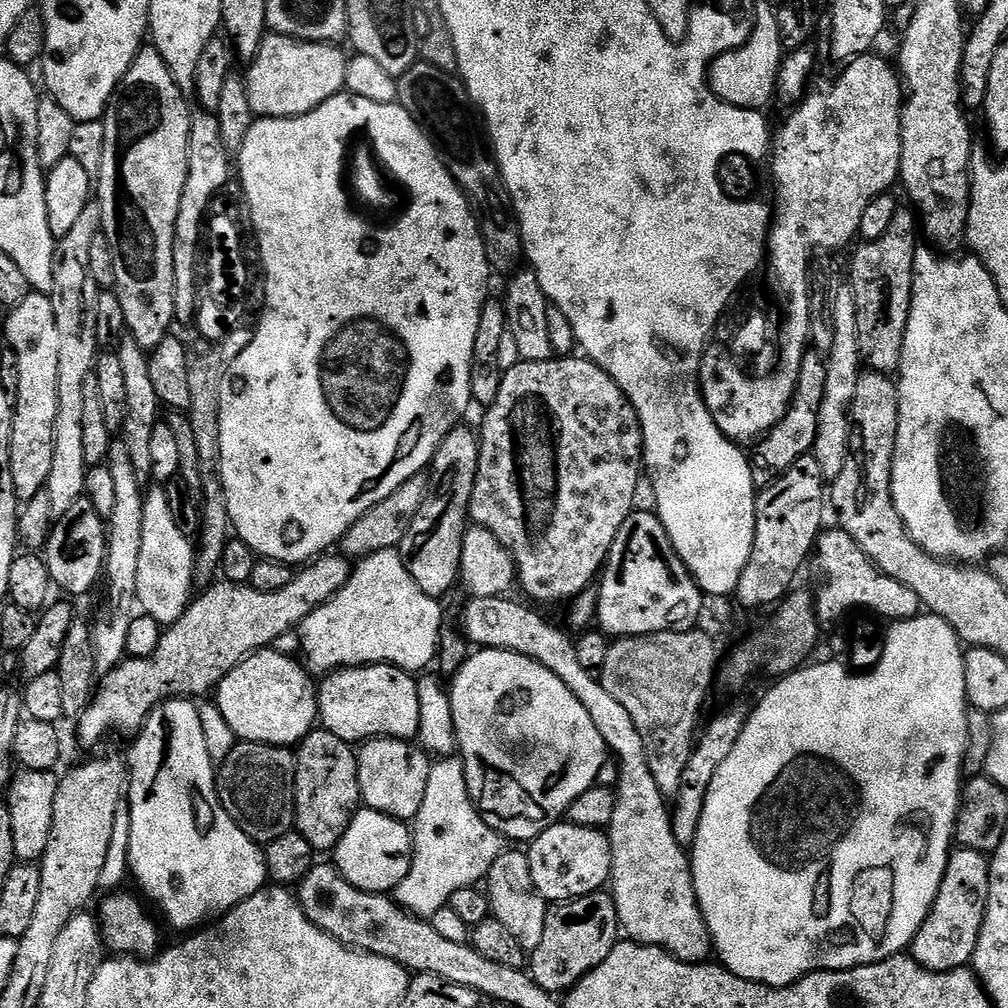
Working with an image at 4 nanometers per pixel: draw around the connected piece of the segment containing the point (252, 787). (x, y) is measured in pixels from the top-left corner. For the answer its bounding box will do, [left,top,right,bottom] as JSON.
[216,742,296,846]

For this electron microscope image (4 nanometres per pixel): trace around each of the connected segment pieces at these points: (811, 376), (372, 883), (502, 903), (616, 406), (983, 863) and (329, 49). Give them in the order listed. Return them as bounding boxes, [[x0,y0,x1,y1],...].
[[750,350,827,489],[334,807,412,893],[486,851,550,953],[468,358,644,604],[910,847,990,972],[247,35,348,118]]

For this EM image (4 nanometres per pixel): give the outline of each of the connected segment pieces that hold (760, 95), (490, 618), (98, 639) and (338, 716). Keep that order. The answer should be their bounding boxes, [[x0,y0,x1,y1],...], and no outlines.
[[708,15,786,110],[462,595,714,964],[91,438,145,674],[318,664,419,741]]

